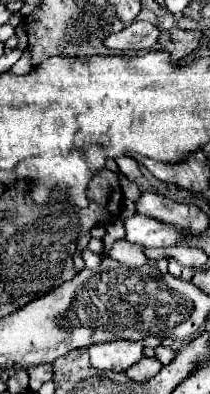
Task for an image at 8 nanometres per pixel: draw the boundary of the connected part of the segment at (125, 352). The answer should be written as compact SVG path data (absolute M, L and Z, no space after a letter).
M115 340L105 344L95 344L95 346L89 346L89 356L91 356L91 366L97 370L125 372L145 356L143 340L137 340L137 342Z

